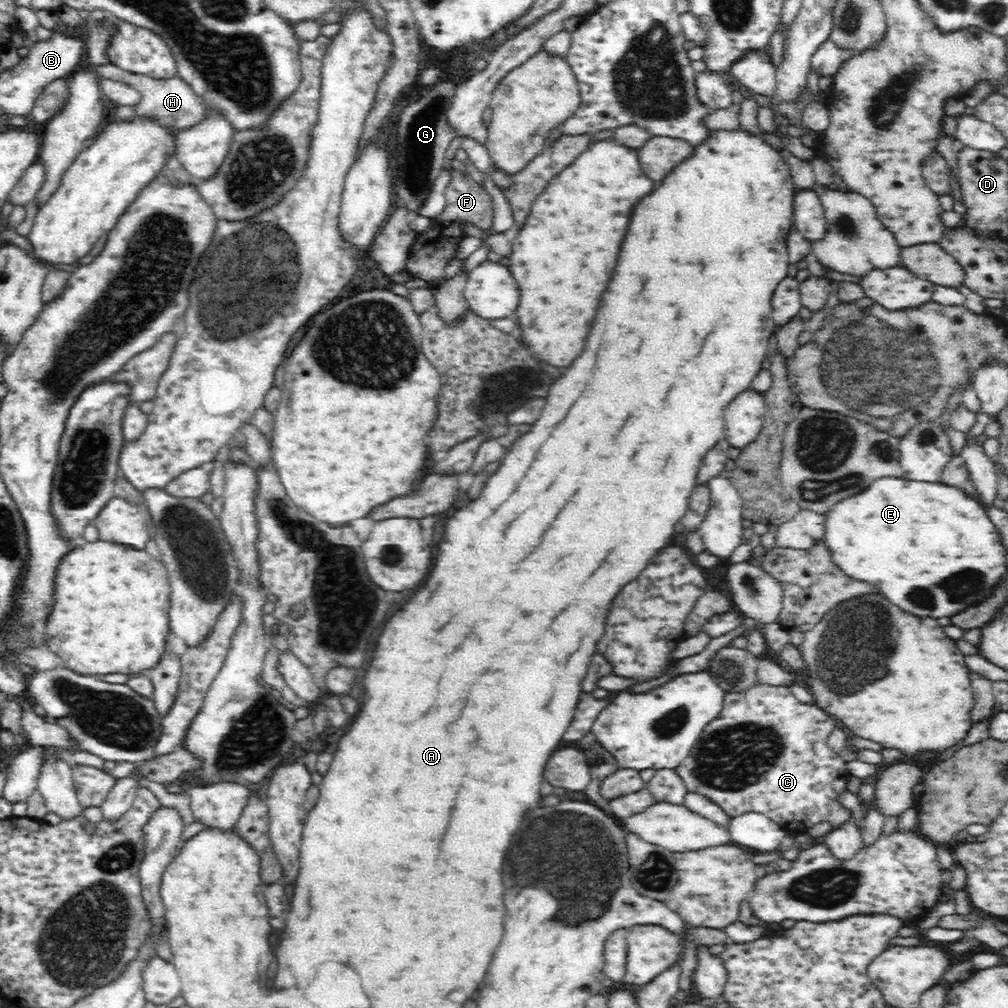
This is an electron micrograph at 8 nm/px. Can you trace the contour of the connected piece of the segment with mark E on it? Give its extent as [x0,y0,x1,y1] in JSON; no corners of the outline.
[822,478,1007,622]

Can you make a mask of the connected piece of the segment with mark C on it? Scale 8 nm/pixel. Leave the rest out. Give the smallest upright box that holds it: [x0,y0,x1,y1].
[675,683,850,833]

